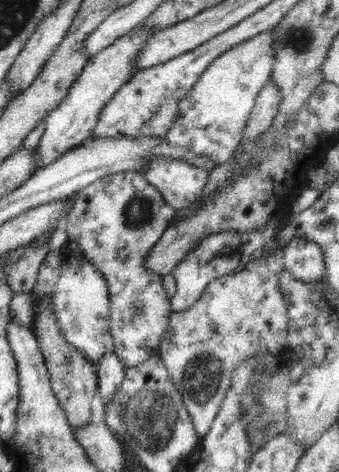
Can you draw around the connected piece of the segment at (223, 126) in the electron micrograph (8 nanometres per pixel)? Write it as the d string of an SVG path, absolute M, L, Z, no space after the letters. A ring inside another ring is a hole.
M273 31L253 36L218 56L178 104L178 115L164 137L172 146L223 163L231 160L243 139L257 95L273 71Z

